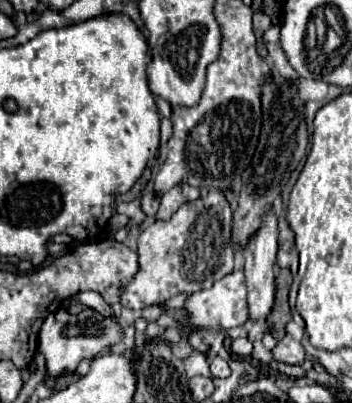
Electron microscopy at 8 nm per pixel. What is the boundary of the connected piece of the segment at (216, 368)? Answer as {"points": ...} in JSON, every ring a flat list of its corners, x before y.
{"points":[[215,357,215,359,211,359,211,363,209,363,209,369,211,369,211,375,213,377,229,377,231,375,231,371,229,371,229,365,227,365,227,361,223,361,221,357]]}

